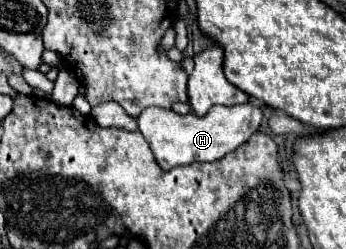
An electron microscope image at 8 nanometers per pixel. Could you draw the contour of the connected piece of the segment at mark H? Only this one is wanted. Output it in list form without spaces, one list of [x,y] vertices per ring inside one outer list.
[[[215,105],[207,115],[195,117],[193,113],[177,115],[169,109],[159,107],[147,107],[139,117],[137,125],[141,135],[147,139],[157,165],[163,171],[171,171],[179,165],[191,165],[197,161],[215,161],[225,157],[227,153],[235,151],[243,143],[249,141],[249,137],[257,131],[261,125],[263,113],[255,105],[235,105],[235,107],[223,107]]]

